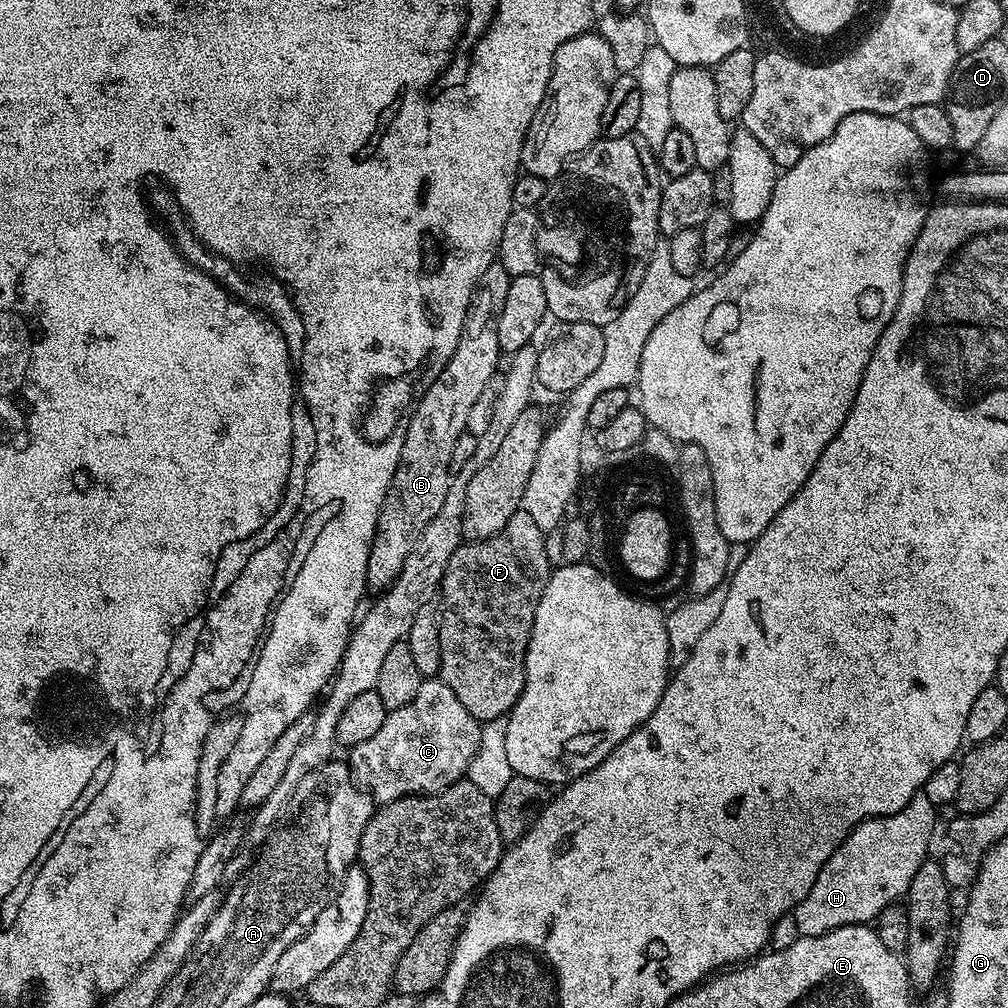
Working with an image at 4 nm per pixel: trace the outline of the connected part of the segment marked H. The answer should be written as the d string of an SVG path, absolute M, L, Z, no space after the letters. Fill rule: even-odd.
M918 794L894 814L862 821L844 839L842 846L838 846L838 850L830 854L830 858L820 867L814 886L810 886L810 894L806 894L806 898L802 898L802 902L794 909L797 933L800 936L821 936L830 930L851 924L871 925L876 915L886 910L886 906L907 897L910 882L914 882L914 874L918 874L918 866L922 866L925 860L929 859L928 847L932 844L932 831L936 828L936 814L938 808L930 799Z

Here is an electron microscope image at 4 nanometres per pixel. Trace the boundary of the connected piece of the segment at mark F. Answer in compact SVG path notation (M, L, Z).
M522 510L516 512L514 518L510 518L510 522L506 522L506 526L502 526L502 530L498 530L498 534L494 534L485 540L470 540L460 543L458 550L454 550L454 554L450 557L450 562L446 566L444 581L438 589L440 641L442 642L442 662L440 663L439 679L443 680L446 686L450 686L450 690L454 690L454 694L458 697L458 702L462 702L462 706L466 706L466 710L470 710L473 718L481 722L507 717L508 713L512 711L512 708L518 702L518 698L524 695L526 650L529 647L528 643L532 635L534 618L537 616L538 602L542 598L542 594L546 592L546 582L550 575L550 567L548 568L548 544L544 540L547 540L546 534L538 526L538 522L534 522L534 518L530 518L530 514L526 514Z

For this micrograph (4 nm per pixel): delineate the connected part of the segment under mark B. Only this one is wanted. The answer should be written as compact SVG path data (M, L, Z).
M493 262L490 266L486 266L486 270L482 270L472 291L462 326L462 334L458 338L458 346L454 346L454 354L450 354L438 378L430 382L430 386L424 389L411 409L404 429L400 461L394 470L394 478L386 490L386 498L382 502L382 510L378 514L378 526L372 539L370 562L368 563L369 589L387 590L391 588L406 562L406 554L414 550L414 542L418 542L422 530L430 526L430 518L438 514L446 498L446 490L450 483L450 454L454 454L454 446L458 438L468 431L468 419L470 410L474 407L474 401L481 396L486 382L490 382L490 378L501 367L502 353L498 346L498 318L502 314L502 306L506 303L506 294L510 291L511 281L512 277L499 262Z

